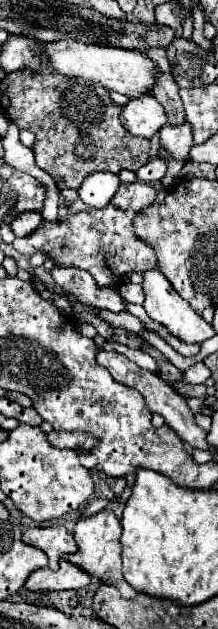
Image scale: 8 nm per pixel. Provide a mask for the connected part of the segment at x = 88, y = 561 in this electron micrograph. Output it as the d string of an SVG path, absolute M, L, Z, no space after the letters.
M103 509L103 511L95 513L95 515L81 517L77 521L77 525L75 525L73 537L75 537L77 545L79 545L79 549L73 555L67 555L69 563L79 565L87 573L95 575L99 581L115 585L125 599L133 599L137 595L137 591L131 585L127 585L127 581L123 581L123 571L121 571L121 567L123 567L123 563L121 563L121 551L123 551L123 545L121 545L121 521L115 517L113 511Z

